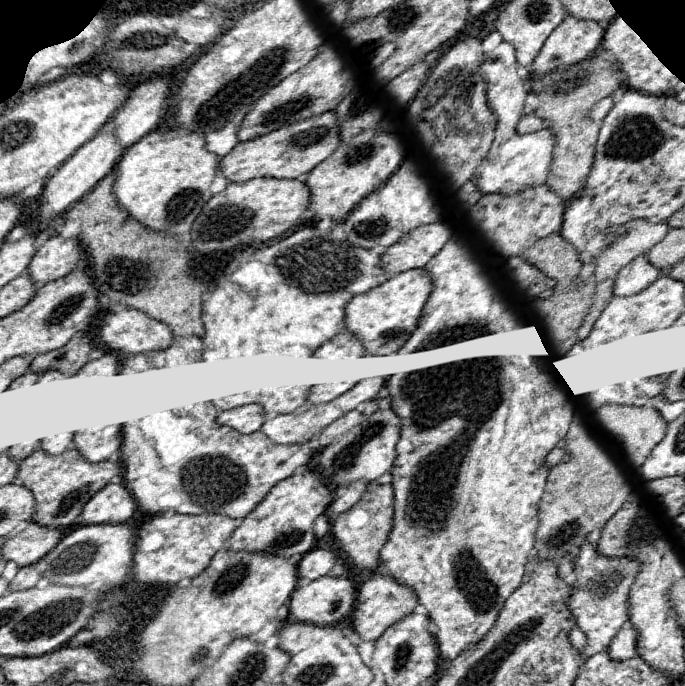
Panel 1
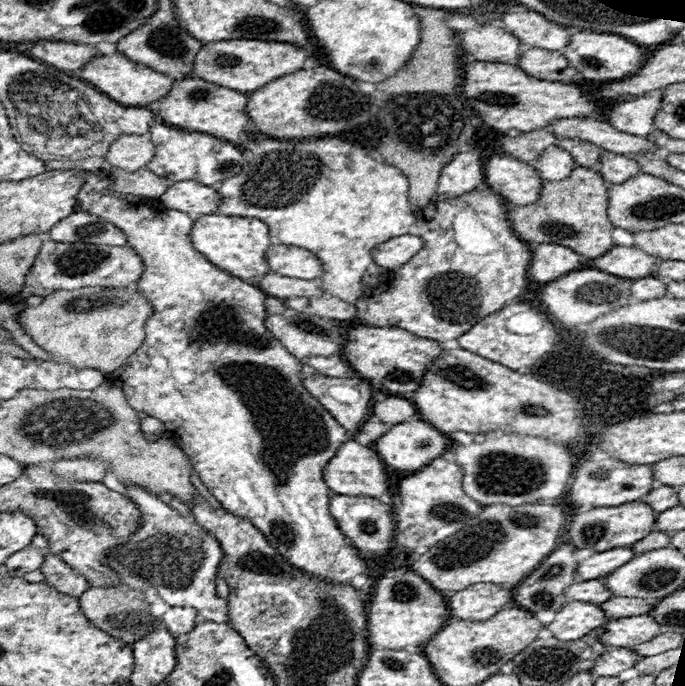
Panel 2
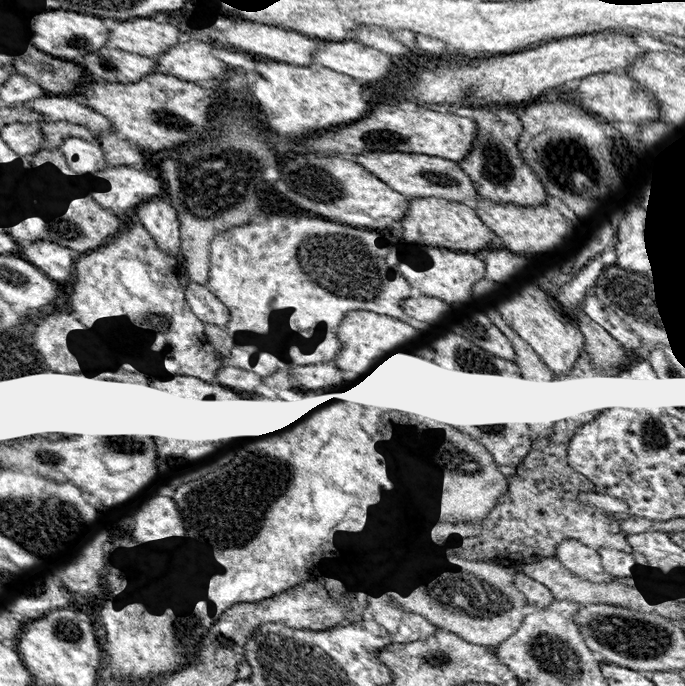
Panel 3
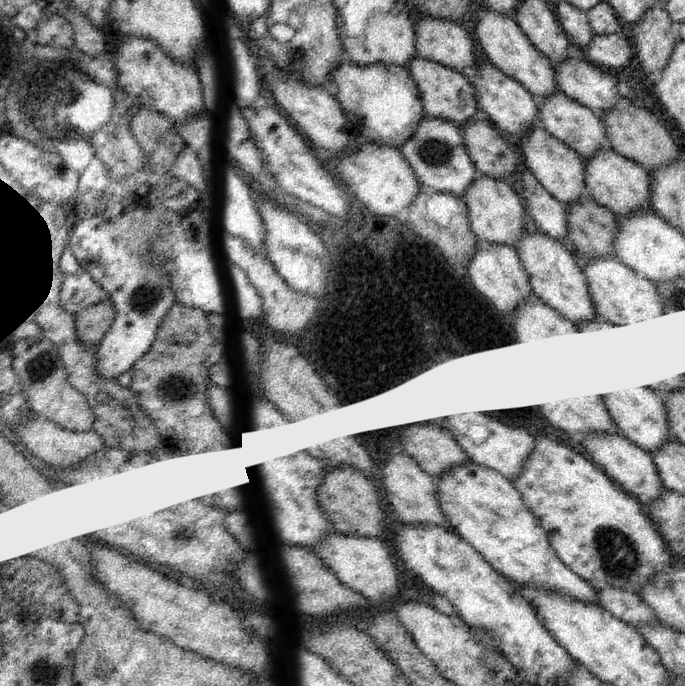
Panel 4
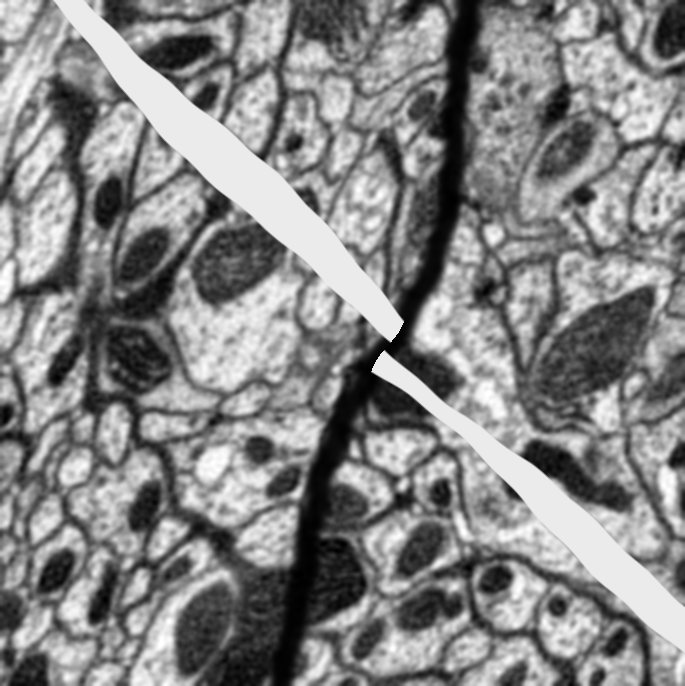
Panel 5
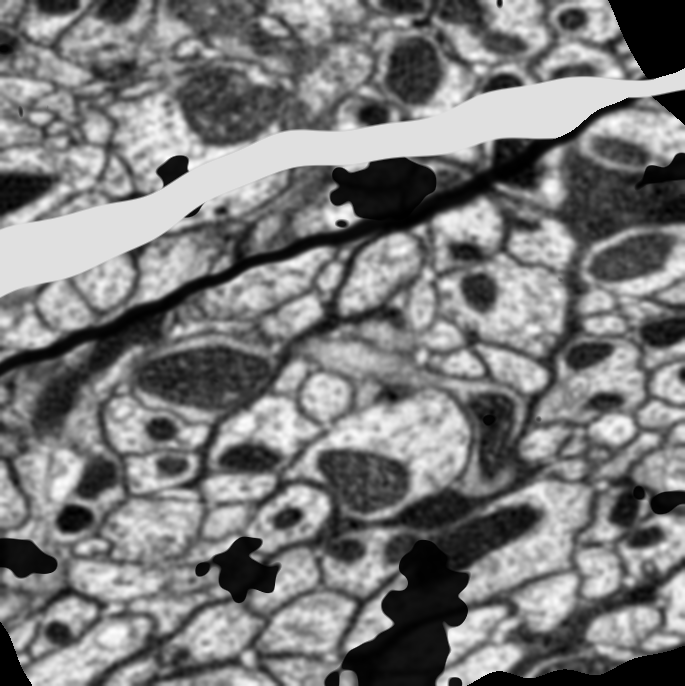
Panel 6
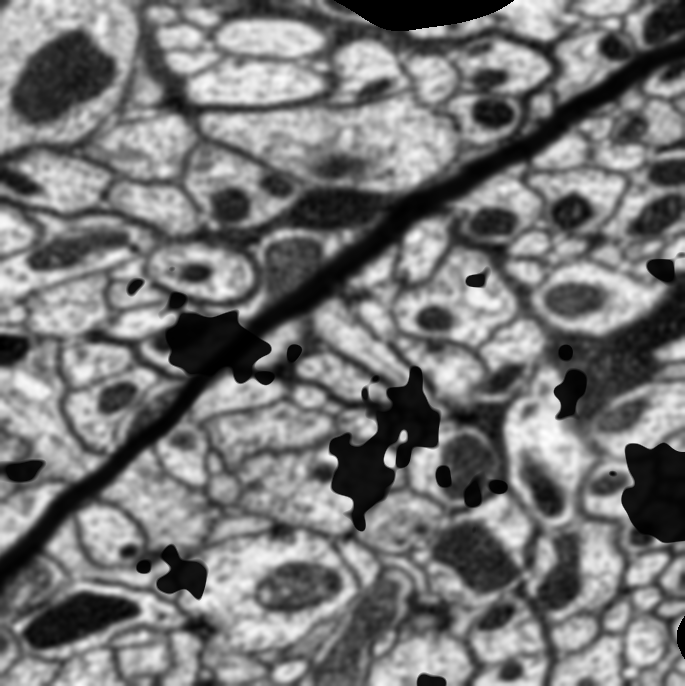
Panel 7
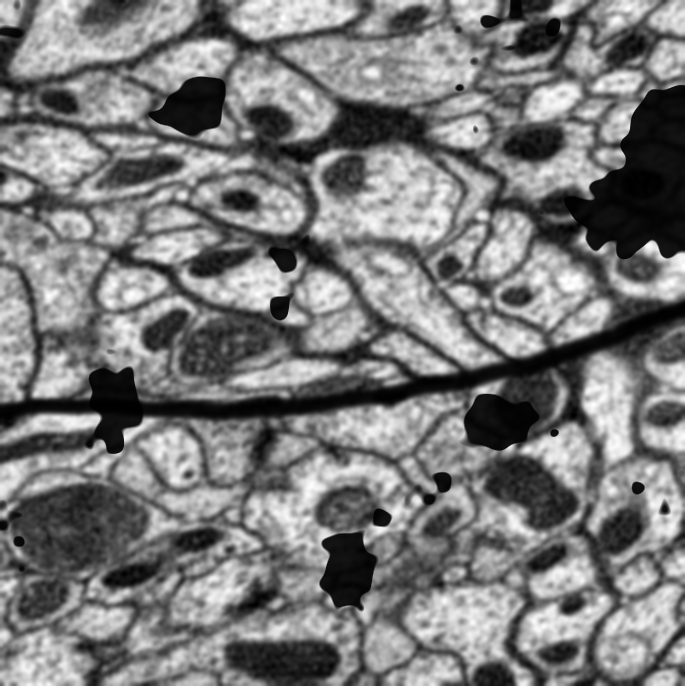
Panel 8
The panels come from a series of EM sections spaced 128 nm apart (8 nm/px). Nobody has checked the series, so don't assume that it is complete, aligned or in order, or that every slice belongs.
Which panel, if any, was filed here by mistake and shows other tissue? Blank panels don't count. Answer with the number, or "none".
4

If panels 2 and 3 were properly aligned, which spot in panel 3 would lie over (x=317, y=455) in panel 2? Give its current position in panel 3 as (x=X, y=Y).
(x=198, y=527)

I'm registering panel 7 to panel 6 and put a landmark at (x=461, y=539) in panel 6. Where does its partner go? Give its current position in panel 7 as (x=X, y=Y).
(x=338, y=172)

